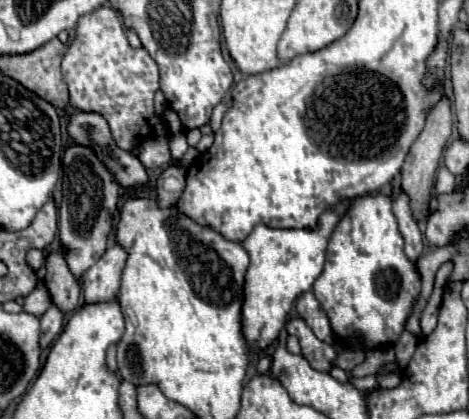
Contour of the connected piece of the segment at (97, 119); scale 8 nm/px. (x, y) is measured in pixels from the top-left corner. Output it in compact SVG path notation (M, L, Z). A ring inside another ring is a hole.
M72 113L70 119L68 119L68 135L72 139L72 143L76 145L84 145L84 147L90 147L94 151L94 155L102 161L102 165L114 175L114 181L124 187L124 189L130 189L130 187L138 187L138 185L146 185L148 183L148 173L146 173L146 167L140 163L140 159L124 149L120 149L116 145L116 141L112 139L112 133L110 133L110 127L106 123L106 119L98 113Z

